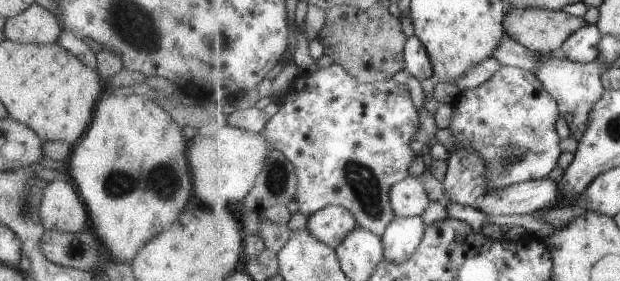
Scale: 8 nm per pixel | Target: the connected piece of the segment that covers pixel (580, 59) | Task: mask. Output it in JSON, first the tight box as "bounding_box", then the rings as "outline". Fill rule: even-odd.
{"bounding_box":[559,24,602,64],"outline":[[[587,24],[565,40],[559,53],[572,62],[590,64],[599,59],[602,36],[596,24]]]}

